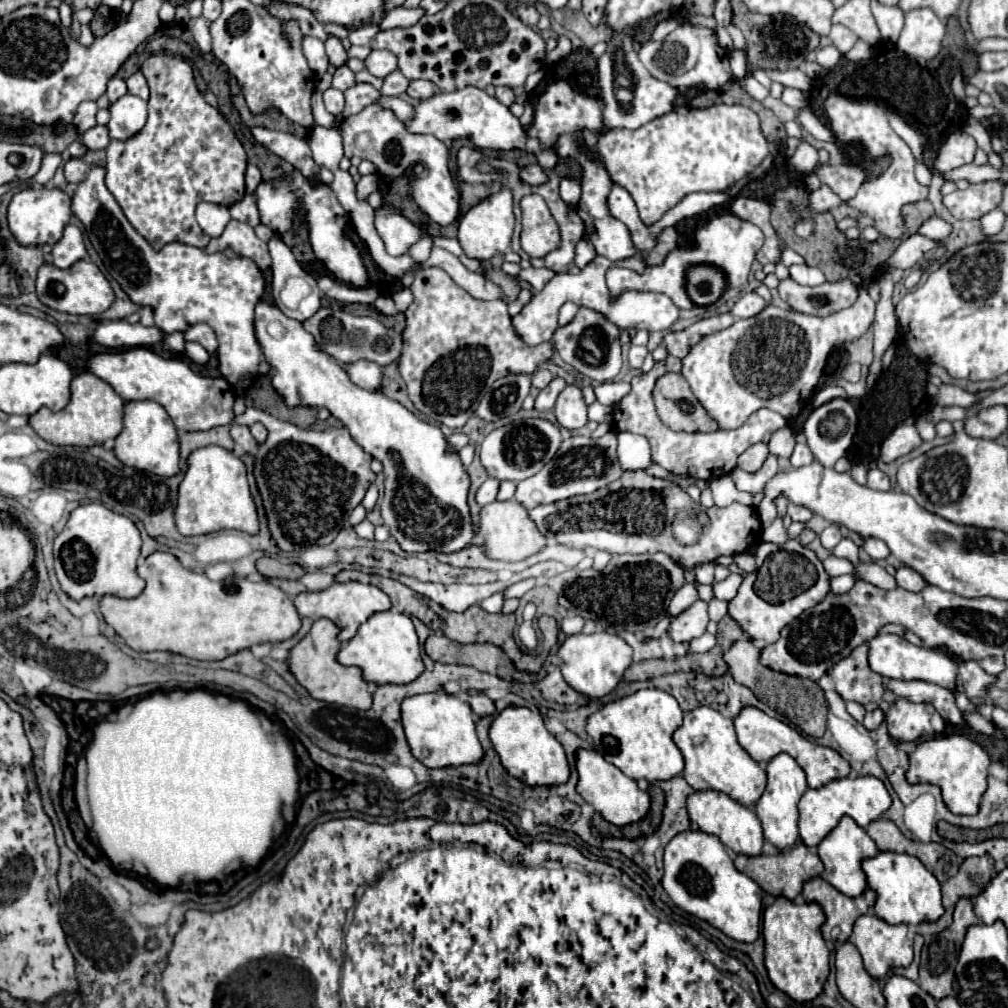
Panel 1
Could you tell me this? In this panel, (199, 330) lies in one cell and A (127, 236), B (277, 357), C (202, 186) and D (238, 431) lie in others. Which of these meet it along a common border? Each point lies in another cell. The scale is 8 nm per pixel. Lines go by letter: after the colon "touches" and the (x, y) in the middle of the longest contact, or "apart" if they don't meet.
A: touches (212, 330)
B: apart
C: apart
D: apart

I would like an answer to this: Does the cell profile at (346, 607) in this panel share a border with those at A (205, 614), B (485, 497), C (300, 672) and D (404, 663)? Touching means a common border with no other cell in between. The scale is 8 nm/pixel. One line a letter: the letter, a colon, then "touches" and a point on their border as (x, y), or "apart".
A: touches (296, 609)
B: apart
C: touches (335, 623)
D: touches (364, 622)

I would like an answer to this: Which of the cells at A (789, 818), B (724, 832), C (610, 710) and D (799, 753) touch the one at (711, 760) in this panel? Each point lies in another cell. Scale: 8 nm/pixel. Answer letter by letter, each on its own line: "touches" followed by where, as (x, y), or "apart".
A: touches (765, 785)
B: touches (726, 794)
C: touches (676, 744)
D: touches (742, 746)

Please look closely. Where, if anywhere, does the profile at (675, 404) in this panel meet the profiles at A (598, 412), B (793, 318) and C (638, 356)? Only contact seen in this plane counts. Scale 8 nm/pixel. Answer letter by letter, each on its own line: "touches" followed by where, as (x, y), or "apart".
A: apart
B: touches (698, 400)
C: apart

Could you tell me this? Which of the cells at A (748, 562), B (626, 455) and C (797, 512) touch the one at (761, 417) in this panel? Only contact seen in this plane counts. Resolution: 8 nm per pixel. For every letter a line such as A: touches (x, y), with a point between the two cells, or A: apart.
A: apart
B: touches (642, 436)
C: apart

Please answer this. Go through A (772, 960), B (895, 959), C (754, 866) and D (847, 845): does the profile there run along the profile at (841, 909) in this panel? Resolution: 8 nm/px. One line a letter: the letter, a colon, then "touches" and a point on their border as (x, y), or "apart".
A: touches (824, 916)
B: touches (852, 927)
C: touches (806, 881)
D: touches (834, 887)

